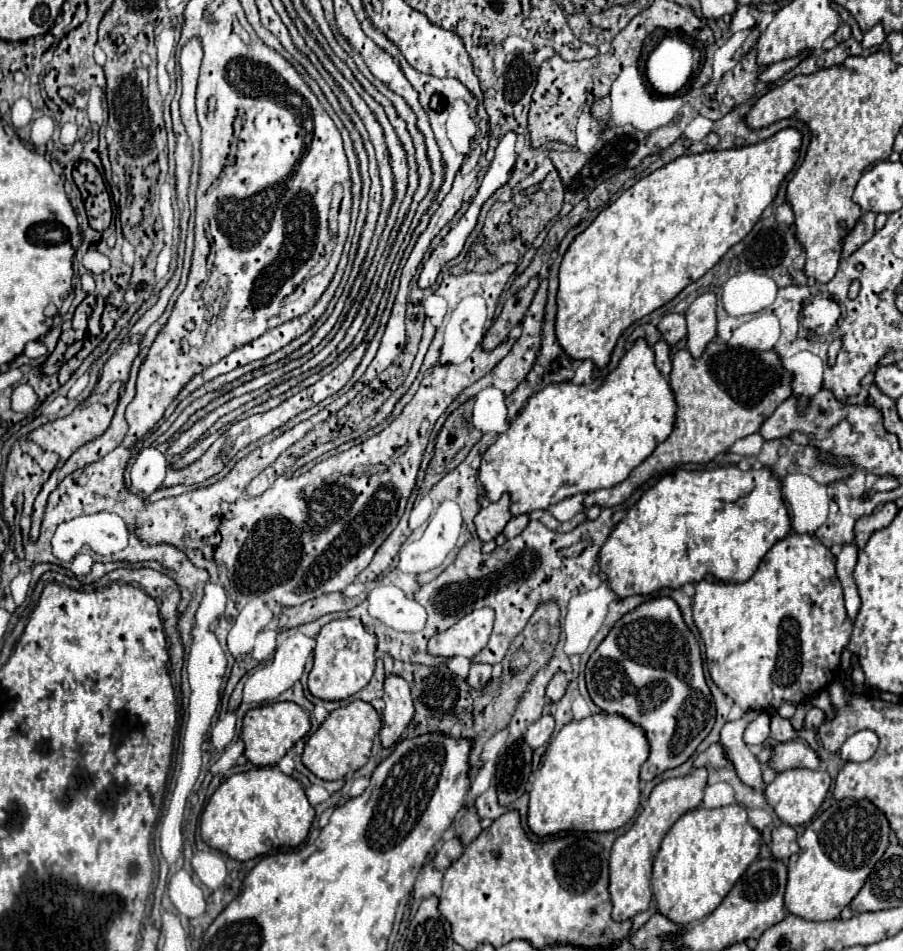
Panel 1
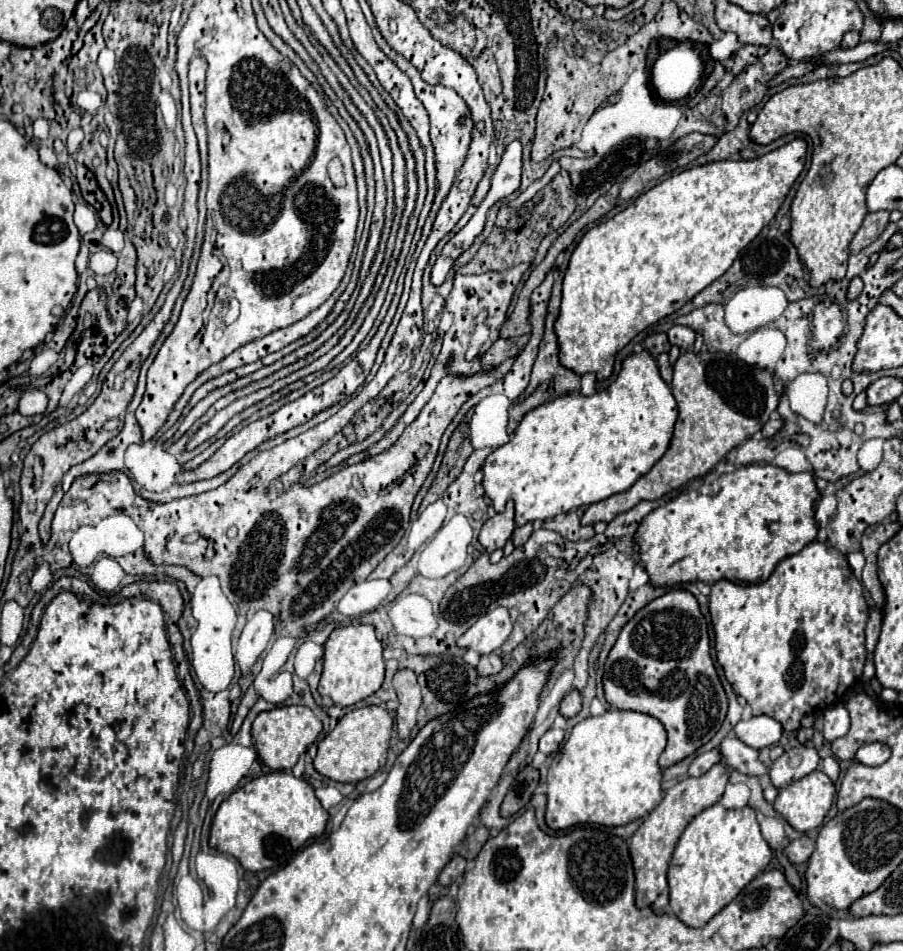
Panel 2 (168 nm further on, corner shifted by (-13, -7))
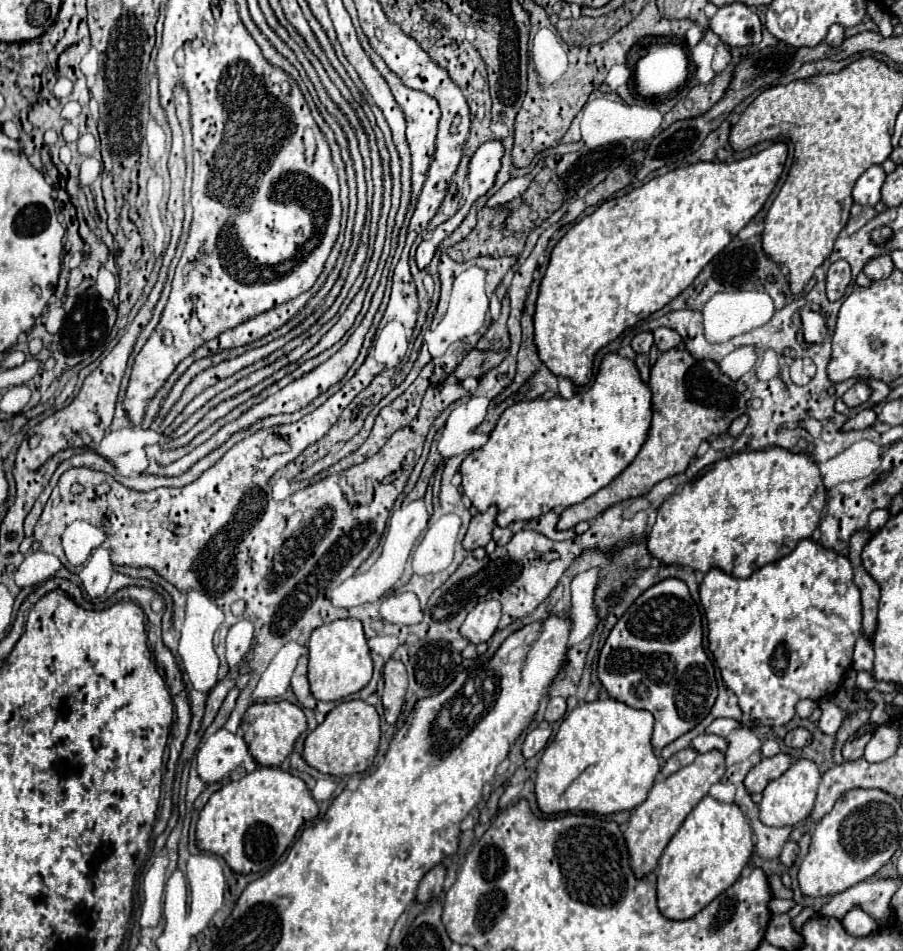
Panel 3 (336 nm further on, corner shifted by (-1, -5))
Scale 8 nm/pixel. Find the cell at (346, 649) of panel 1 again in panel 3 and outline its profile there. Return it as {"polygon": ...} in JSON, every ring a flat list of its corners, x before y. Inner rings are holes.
{"polygon":[[335,620,317,628,309,642,309,684,311,694,323,702,343,700,361,688,365,688,373,674,373,662,369,656,369,646,363,636,363,626,359,620]]}

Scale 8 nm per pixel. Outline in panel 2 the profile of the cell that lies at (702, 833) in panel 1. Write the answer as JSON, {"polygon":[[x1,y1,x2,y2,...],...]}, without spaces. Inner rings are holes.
{"polygon":[[713,804,697,814,681,834,669,864,669,906,687,926,701,928,721,912,771,860,771,848,759,832,751,806,727,810]]}

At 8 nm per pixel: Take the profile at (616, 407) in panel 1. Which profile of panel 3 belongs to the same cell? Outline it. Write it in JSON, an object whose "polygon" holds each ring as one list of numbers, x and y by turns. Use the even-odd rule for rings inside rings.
{"polygon":[[615,352,607,354,589,390,579,392,569,400,553,396,549,400,521,400,509,406,501,414,495,430,489,436,489,442,483,448,473,450,463,460,459,472,463,476,465,494,479,512,485,512,491,504,495,504,499,508,497,524,501,528,517,520,533,520,555,506,567,508,587,500,613,482,639,454,653,418,651,398,653,394,641,380,635,362]]}

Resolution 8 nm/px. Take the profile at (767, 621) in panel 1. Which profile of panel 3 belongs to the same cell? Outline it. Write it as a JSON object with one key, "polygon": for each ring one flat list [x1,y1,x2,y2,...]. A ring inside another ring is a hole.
{"polygon":[[805,538,797,544,797,548,787,554,785,558,773,562,773,564,767,564,763,568,759,568,757,572,753,572,749,578,741,580,741,578,735,578,735,576,729,576,725,574,723,570,709,570,699,586,699,594,701,594,701,604,705,608,705,616,707,616,707,628,709,628,709,650,713,652,715,656,715,662,721,670,721,678,725,682,725,686,739,698,739,708,743,710,743,716,745,720,747,718,755,718,755,720,761,720,763,726,785,726,793,716,795,716,795,704,799,700,825,700,825,698,831,698,831,694,837,690,837,686,841,684,841,680,845,678,847,670,851,668,851,656,853,656,853,646,855,646,855,640,861,636,861,594,853,582,853,570,851,570,851,564,845,556,839,556,835,554,833,550,827,550,823,548,819,542,813,542,811,538]]}

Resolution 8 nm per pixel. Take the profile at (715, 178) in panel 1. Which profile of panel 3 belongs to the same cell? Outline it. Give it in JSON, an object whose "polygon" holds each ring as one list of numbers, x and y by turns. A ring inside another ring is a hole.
{"polygon":[[775,142,767,150,737,162,697,162,671,170,621,198,603,202,593,214,585,216,553,248,551,262,541,280,535,310,535,344,541,362,555,374,583,386,593,376,593,356,599,348,634,327,639,320,661,310,679,296,697,274,749,224,773,192,783,164,787,144]]}

